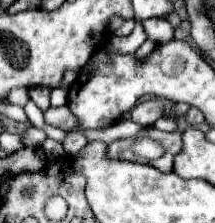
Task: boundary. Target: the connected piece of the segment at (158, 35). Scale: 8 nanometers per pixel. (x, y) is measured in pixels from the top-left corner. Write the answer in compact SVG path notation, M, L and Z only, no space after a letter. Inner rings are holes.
M165 18L143 20L143 28L147 32L147 38L151 38L155 44L169 42L173 38L173 32L175 32L175 28Z

